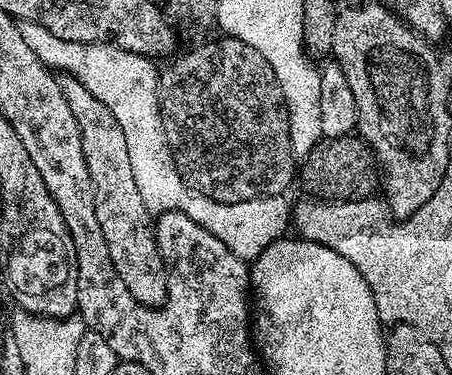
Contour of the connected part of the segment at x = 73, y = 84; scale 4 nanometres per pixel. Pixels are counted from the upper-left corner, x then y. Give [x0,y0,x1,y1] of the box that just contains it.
[58,74,167,308]

